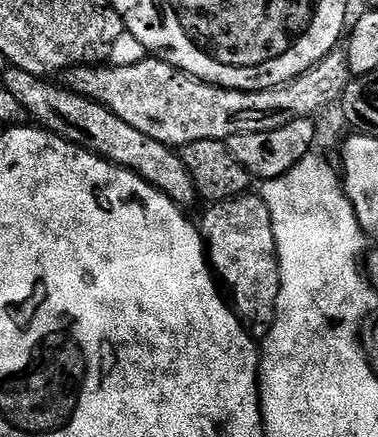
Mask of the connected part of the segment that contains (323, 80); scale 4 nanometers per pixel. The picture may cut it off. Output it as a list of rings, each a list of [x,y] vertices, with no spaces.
[[[335,49],[291,82],[262,91],[232,91],[214,83],[204,83],[156,57],[146,57],[126,67],[71,67],[64,72],[63,83],[76,95],[103,105],[115,113],[115,117],[127,121],[131,129],[139,129],[139,133],[155,141],[180,149],[191,141],[224,141],[236,135],[258,135],[283,129],[283,125],[291,125],[291,121],[313,119],[340,100],[350,78],[348,54]]]

